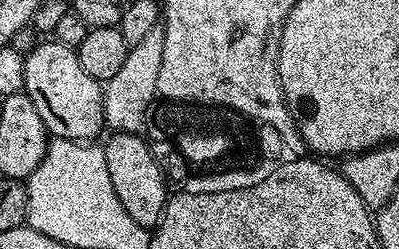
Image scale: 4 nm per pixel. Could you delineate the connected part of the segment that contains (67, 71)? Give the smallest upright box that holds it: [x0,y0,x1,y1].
[23,40,106,142]

